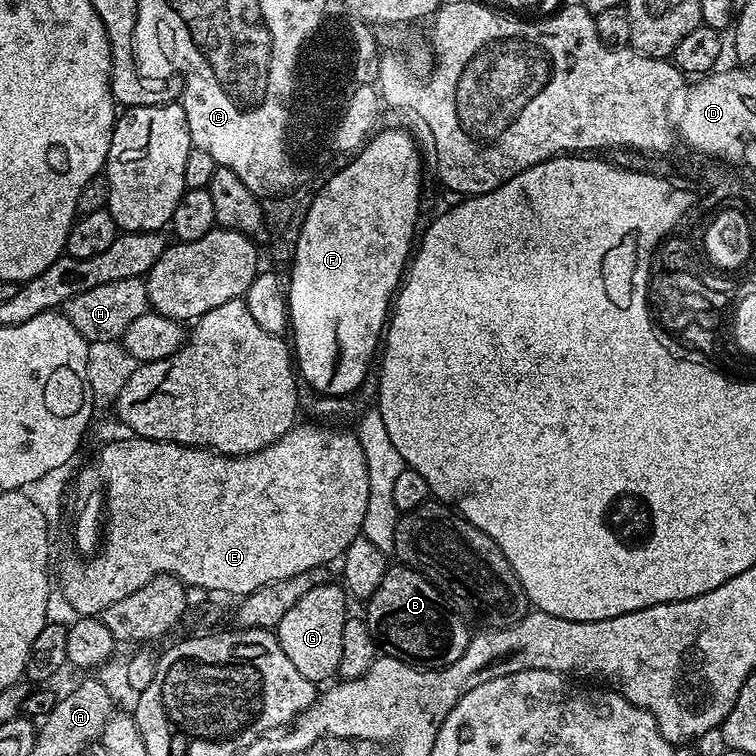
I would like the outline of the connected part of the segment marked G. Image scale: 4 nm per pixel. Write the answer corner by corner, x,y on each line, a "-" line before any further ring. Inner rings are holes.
332,583
319,584
314,590
302,594
274,629
276,640
282,650
286,650
286,658
294,662
302,678
313,682
331,681
339,673
342,662
342,626
350,615
350,600
339,583

